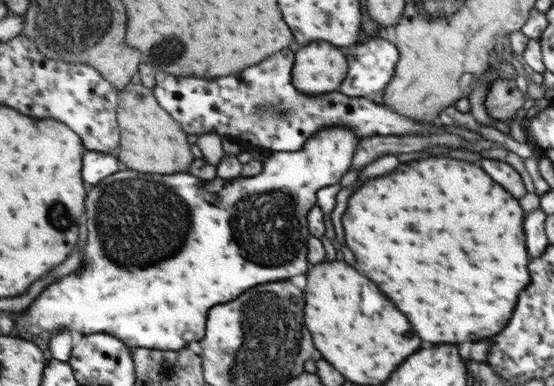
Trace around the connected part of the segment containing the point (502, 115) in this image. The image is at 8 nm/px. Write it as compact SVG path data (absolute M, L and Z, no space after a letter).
M494 79L487 87L484 108L492 119L512 119L516 110L522 106L522 92L516 88L514 79Z

